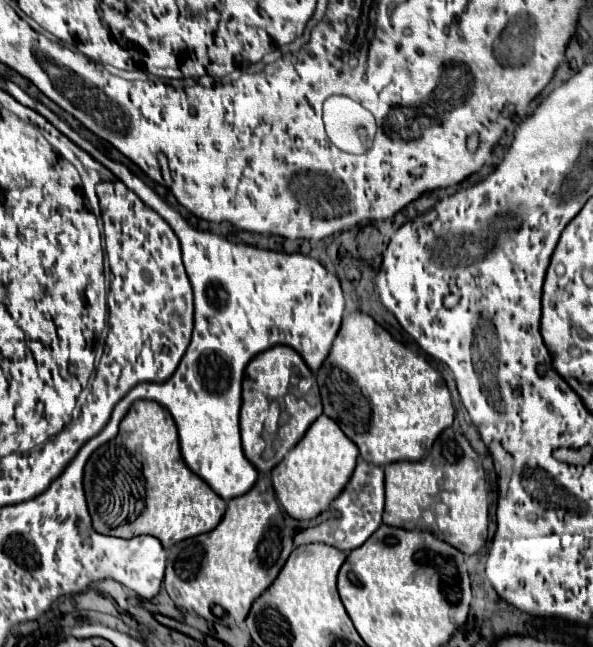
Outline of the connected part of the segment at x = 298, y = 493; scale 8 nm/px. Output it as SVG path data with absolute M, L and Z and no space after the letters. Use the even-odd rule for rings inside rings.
M320 416L304 434L304 438L288 452L288 456L272 470L272 484L276 488L276 496L280 500L280 504L284 506L284 510L296 518L296 520L310 520L316 518L318 514L322 514L324 510L328 510L328 506L332 504L332 500L344 490L344 486L348 484L354 468L356 468L356 460L358 460L358 446L340 430L340 426L330 420L328 416Z

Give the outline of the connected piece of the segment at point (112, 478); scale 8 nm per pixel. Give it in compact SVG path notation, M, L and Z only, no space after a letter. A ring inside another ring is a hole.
M138 400L120 424L120 432L114 440L100 446L86 464L84 470L84 492L88 500L88 510L92 516L92 526L96 532L118 538L134 538L150 534L162 542L166 550L170 546L210 532L216 528L226 512L226 502L184 462L178 444L178 428L172 414L152 400Z

